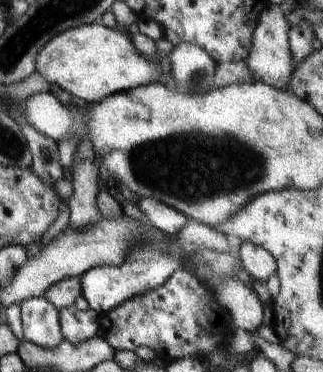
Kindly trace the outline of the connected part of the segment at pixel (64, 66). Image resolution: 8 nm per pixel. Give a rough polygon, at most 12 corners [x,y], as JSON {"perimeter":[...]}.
{"perimeter":[[96,22],[37,53],[36,72],[101,103],[163,82],[130,34]]}

